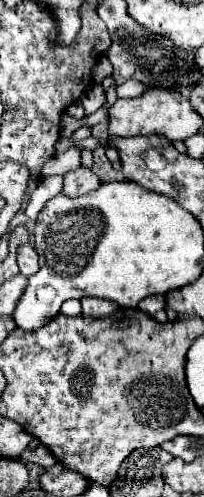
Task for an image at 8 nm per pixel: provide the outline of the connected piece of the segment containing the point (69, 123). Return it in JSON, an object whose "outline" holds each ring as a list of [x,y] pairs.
{"outline":[[[63,114],[61,119],[61,135],[64,137],[71,137],[73,132],[75,132],[81,126],[88,126],[85,123],[85,118],[81,120],[77,120],[68,114]]]}

